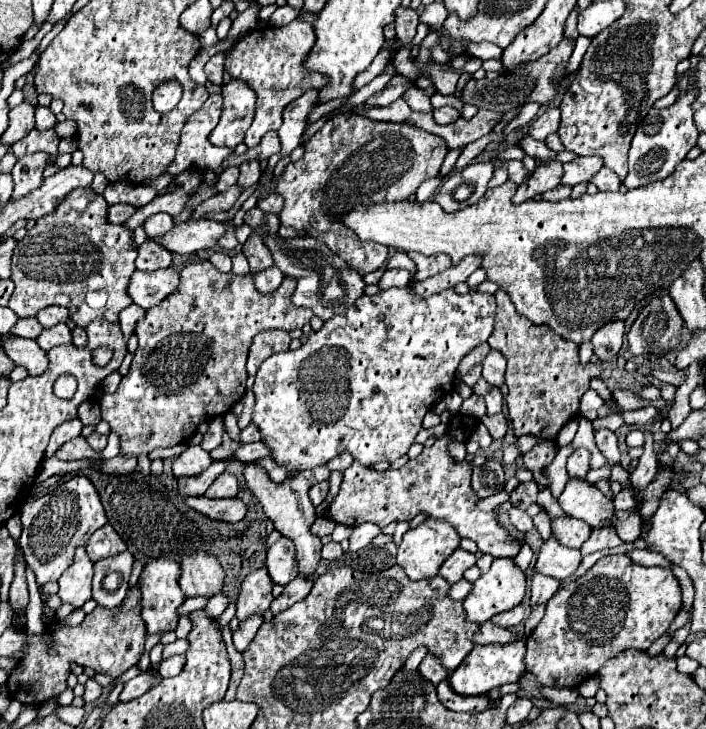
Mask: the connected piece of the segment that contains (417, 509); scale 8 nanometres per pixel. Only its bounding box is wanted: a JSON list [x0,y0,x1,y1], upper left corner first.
[325,413,521,557]

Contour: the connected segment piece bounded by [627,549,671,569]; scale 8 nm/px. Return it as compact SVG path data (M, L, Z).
M633 549L627 555L637 565L659 565L659 567L665 567L665 569L669 569L669 565L671 565L665 557L661 557L661 553L653 553L649 549Z

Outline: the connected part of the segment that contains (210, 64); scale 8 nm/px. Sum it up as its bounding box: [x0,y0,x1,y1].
[205,53,225,85]

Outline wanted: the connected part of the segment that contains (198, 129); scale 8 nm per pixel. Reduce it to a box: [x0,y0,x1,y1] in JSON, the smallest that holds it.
[167,95,233,175]

